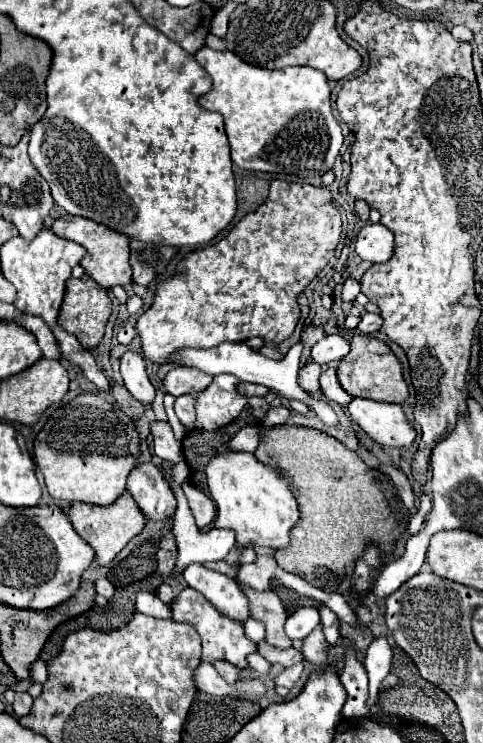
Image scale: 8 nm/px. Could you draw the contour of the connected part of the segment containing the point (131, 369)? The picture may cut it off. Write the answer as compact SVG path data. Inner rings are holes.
M126 352L120 360L120 372L122 372L122 380L124 380L124 386L128 388L128 392L144 402L144 404L152 404L154 396L156 396L156 388L152 386L152 382L148 380L148 374L146 374L146 364L144 364L144 358L138 354L138 352Z

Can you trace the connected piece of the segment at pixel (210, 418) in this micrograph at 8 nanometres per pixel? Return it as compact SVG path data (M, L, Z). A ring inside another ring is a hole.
M220 374L206 390L196 394L196 428L222 428L242 412L248 400L238 394L238 382L232 374Z

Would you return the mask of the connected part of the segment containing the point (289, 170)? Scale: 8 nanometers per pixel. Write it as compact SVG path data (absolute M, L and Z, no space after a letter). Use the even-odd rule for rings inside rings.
M212 48L198 50L194 58L212 78L210 92L202 94L198 104L224 116L224 126L232 148L232 162L236 166L244 170L292 174L298 178L322 176L324 172L332 170L332 164L342 146L342 132L330 108L330 86L324 72L308 66L290 66L282 70L254 68L232 52L216 52Z

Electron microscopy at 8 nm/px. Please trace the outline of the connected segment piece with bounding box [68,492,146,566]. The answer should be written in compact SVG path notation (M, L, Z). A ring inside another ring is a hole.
M124 492L116 504L112 506L90 506L90 504L82 504L82 502L74 502L72 508L68 510L68 518L74 526L74 530L80 534L80 538L84 538L96 552L96 562L100 566L108 566L112 562L112 558L136 536L142 532L146 518L140 512L140 508L136 506L134 498Z

